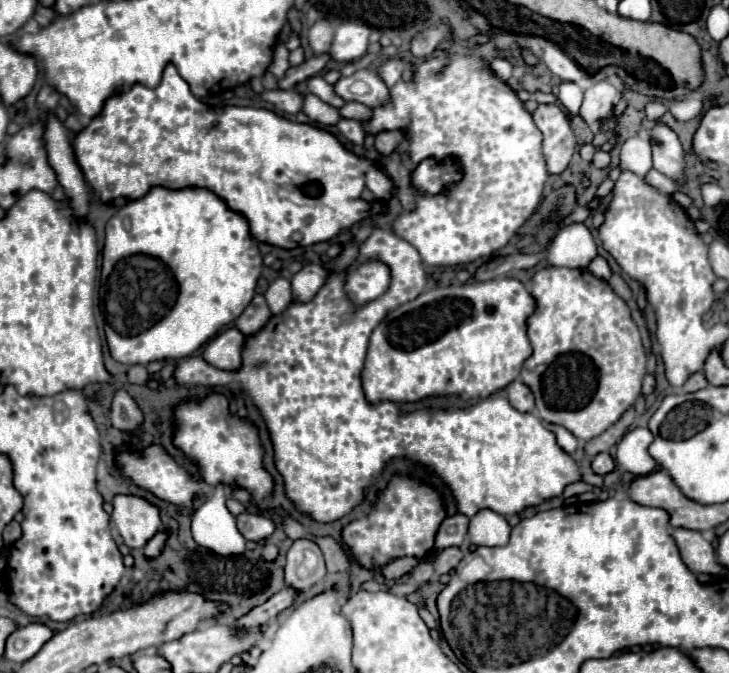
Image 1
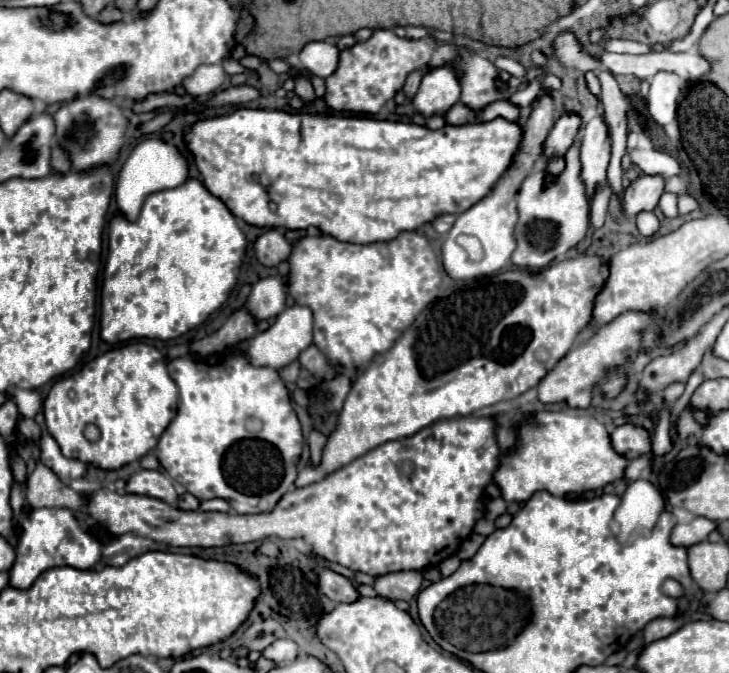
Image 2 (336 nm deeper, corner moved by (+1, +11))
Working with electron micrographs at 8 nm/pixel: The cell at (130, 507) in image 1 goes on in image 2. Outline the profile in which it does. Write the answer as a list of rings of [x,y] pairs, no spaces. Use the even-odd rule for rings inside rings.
[[[141,469],[127,481],[127,493],[137,495],[149,495],[155,499],[161,499],[169,505],[177,505],[177,491],[173,487],[173,481],[163,475],[161,471],[145,471]]]

